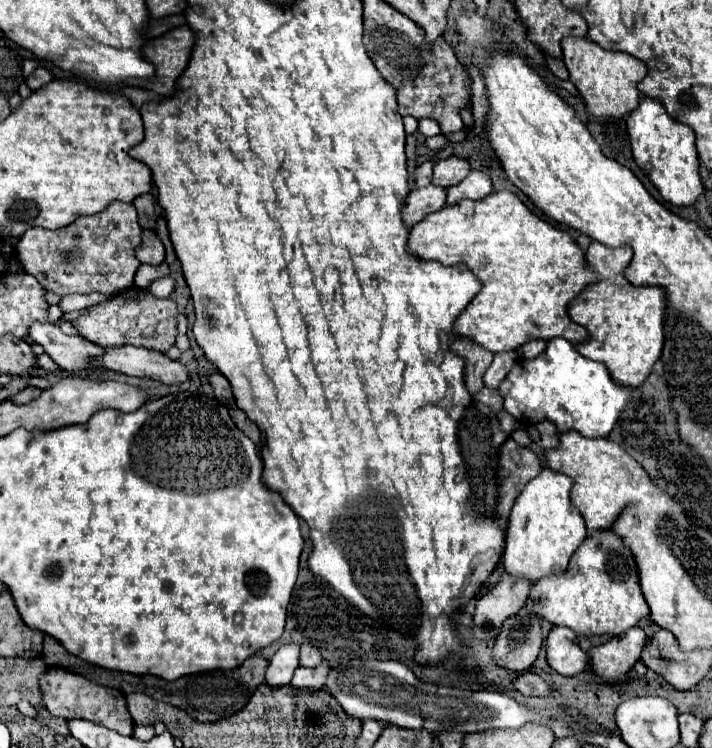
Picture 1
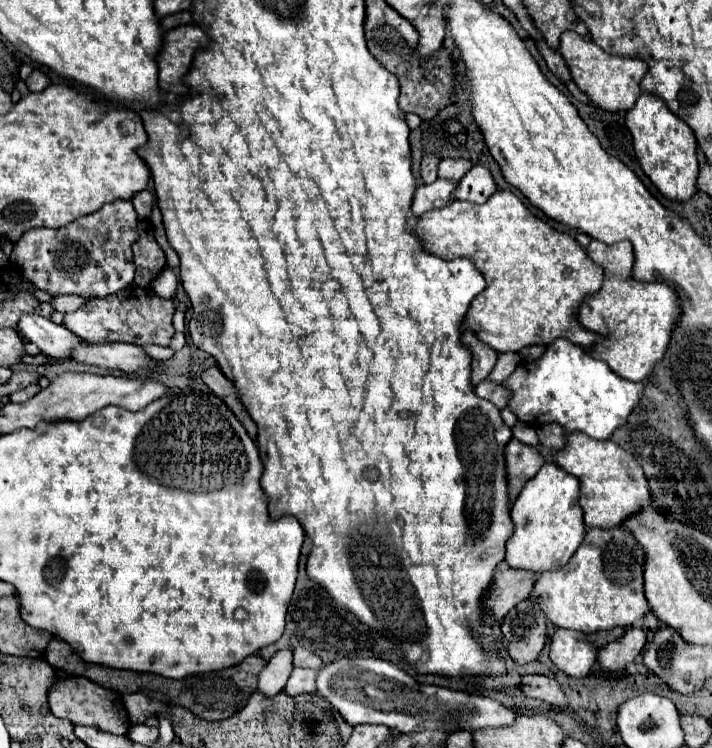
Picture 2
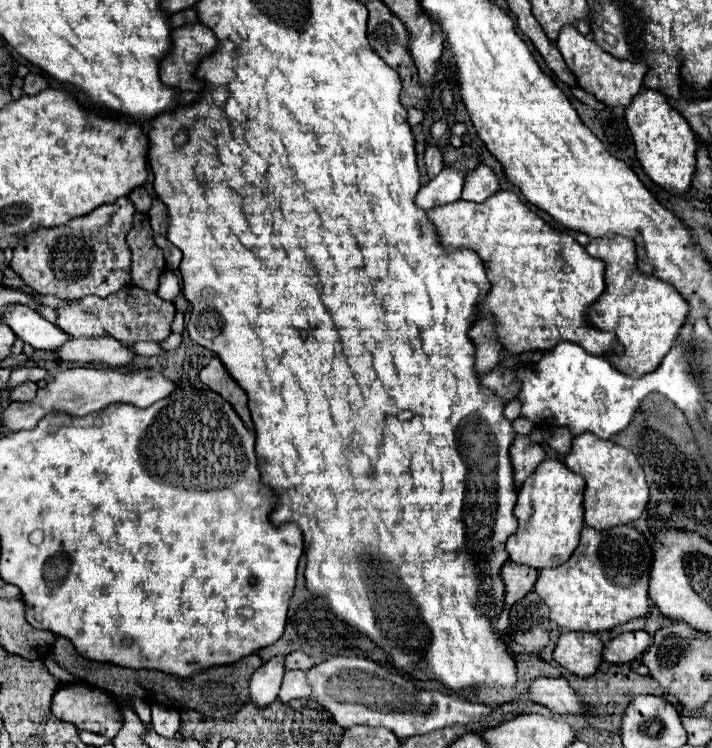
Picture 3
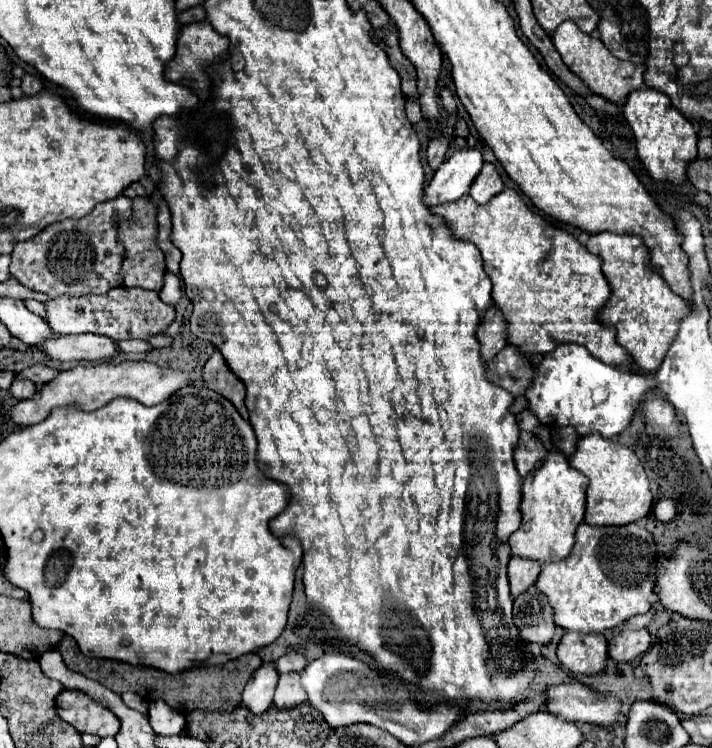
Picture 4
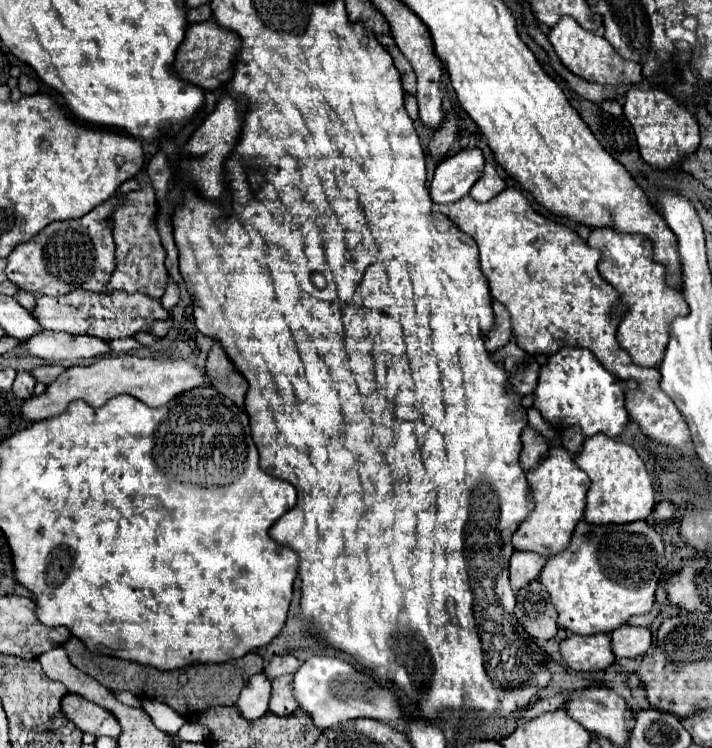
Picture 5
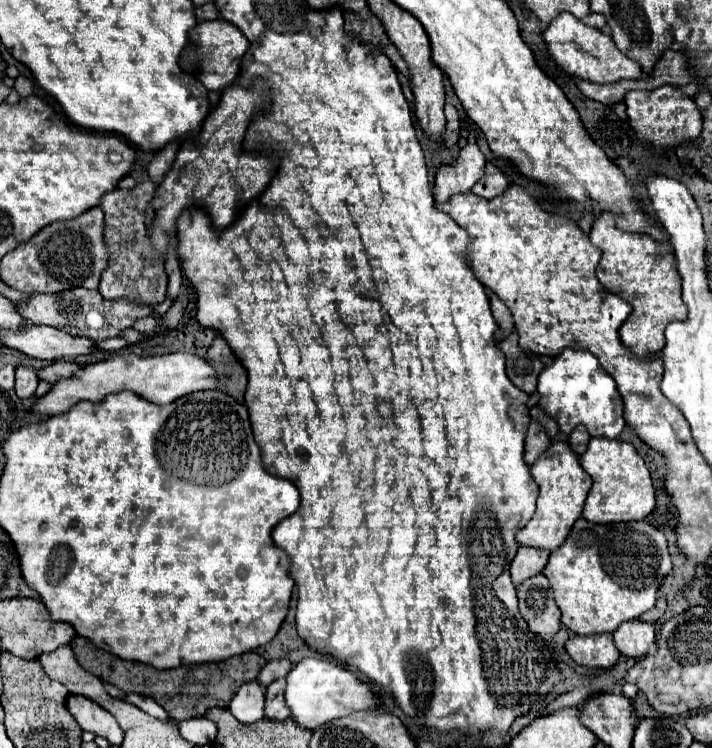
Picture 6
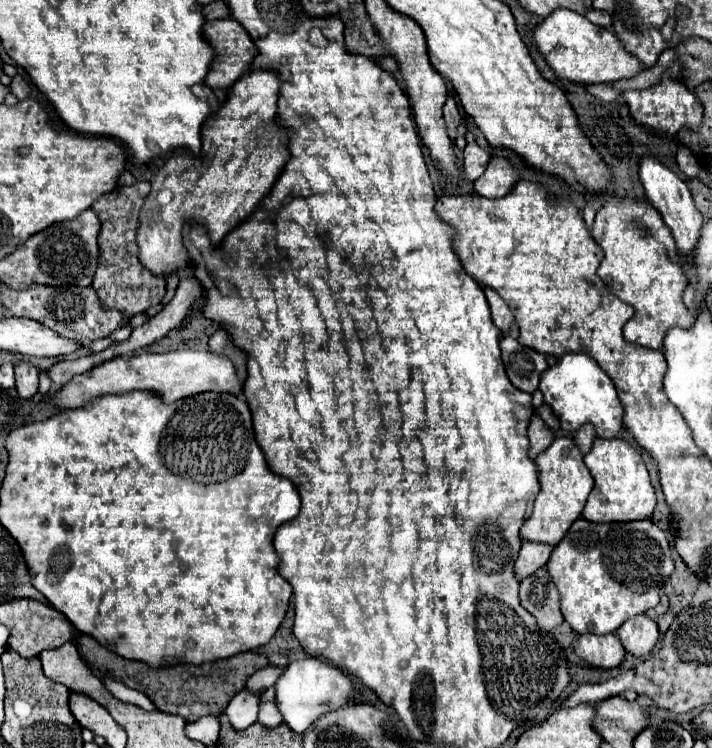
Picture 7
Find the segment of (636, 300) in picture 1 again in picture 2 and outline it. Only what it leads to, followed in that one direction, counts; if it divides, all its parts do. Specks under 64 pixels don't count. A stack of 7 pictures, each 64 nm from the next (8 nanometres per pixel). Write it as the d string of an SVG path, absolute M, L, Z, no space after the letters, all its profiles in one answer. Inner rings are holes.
M592 240L586 252L590 260L604 270L602 288L586 296L576 312L576 318L584 328L604 338L588 348L588 354L604 360L620 378L642 382L652 374L652 368L662 360L668 348L672 326L680 316L680 300L668 284L642 284L630 278L634 254L628 240L612 246Z

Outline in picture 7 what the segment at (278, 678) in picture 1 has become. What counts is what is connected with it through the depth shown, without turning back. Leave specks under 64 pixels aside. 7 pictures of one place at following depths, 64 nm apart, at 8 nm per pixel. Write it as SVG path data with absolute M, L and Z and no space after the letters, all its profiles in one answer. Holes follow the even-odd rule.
M244 688L230 700L224 714L230 718L230 724L236 730L244 730L258 720L258 706L260 706L260 694L248 692L248 688Z

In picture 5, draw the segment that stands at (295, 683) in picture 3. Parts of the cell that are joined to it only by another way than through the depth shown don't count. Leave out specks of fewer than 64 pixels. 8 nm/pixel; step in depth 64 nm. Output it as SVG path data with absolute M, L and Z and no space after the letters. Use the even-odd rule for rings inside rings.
M292 674L280 676L272 682L272 698L270 698L270 712L278 716L288 716L298 708L296 698L292 698Z

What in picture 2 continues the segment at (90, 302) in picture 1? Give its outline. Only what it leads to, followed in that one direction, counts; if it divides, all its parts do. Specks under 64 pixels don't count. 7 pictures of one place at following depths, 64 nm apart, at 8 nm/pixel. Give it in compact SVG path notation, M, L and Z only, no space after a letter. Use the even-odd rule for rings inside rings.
M56 296L52 300L52 306L58 310L58 312L74 312L78 310L80 306L84 306L84 302L88 302L88 298L82 298L82 296Z

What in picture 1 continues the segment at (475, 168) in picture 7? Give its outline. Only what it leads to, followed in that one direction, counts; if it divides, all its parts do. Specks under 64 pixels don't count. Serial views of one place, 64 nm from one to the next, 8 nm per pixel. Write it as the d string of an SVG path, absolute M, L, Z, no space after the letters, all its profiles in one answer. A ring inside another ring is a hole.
M426 186L426 188L416 188L408 194L408 200L404 202L402 210L402 220L406 228L410 230L414 224L424 220L428 214L444 208L446 204L446 188L440 186Z

